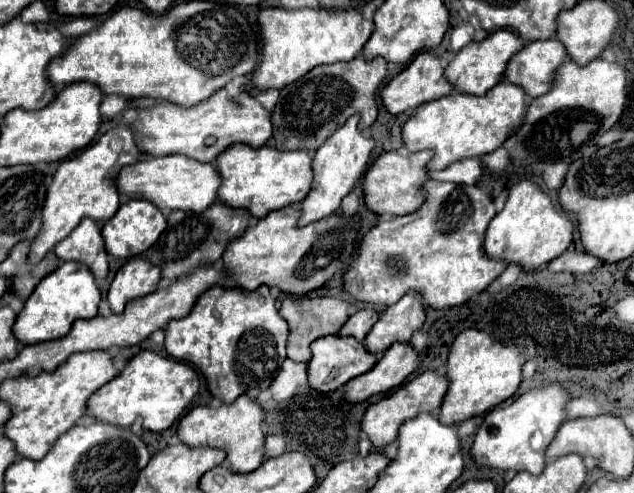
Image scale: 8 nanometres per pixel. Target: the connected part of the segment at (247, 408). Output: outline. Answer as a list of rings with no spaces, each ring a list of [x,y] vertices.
[[[241,395],[231,405],[221,405],[217,409],[193,407],[179,421],[177,437],[189,447],[219,447],[227,455],[227,469],[235,473],[251,473],[263,463],[263,411],[247,395]]]

